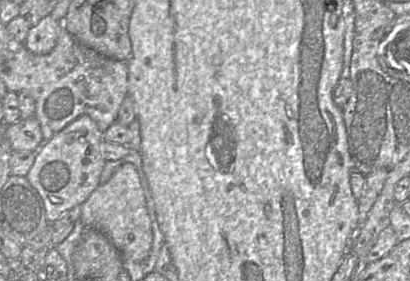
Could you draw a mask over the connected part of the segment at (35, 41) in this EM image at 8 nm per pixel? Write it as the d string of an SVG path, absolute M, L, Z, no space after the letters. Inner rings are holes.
M46 16L29 29L24 46L33 54L48 54L56 45L61 27L61 21Z

